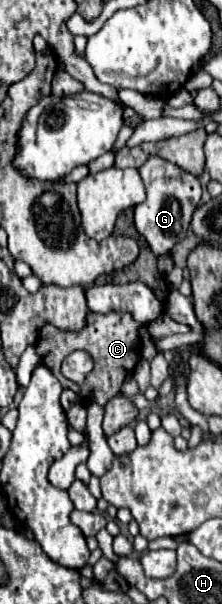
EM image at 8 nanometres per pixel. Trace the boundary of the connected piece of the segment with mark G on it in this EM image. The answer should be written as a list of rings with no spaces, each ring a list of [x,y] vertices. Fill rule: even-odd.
[[[150,156],[138,168],[138,172],[146,186],[146,200],[136,206],[134,222],[136,222],[138,232],[146,238],[152,252],[156,256],[164,256],[168,250],[176,246],[176,242],[180,242],[186,236],[192,214],[198,208],[198,202],[202,196],[202,186],[200,186],[198,176],[194,176],[192,172],[160,156]]]

